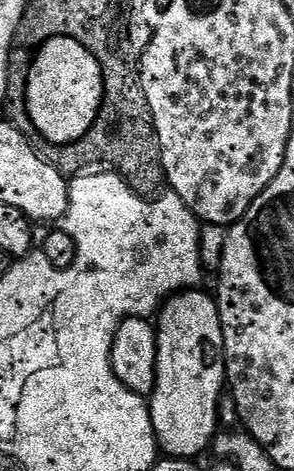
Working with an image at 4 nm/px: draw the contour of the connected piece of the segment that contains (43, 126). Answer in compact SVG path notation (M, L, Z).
M56 37L41 44L33 56L28 77L27 111L36 129L48 142L70 143L82 139L92 129L102 107L102 70L78 39Z

